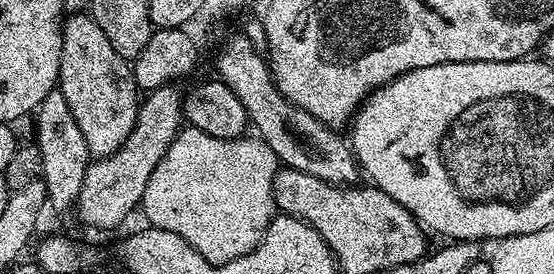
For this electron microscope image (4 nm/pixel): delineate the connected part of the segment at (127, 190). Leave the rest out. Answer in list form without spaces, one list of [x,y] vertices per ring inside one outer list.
[[[175,84],[153,89],[148,97],[139,102],[136,111],[136,126],[126,143],[114,155],[89,160],[86,179],[82,179],[82,191],[74,206],[74,214],[84,225],[92,229],[112,229],[120,225],[132,212],[137,212],[143,202],[146,183],[154,175],[154,167],[166,155],[170,143],[179,136],[184,120],[184,99]]]

